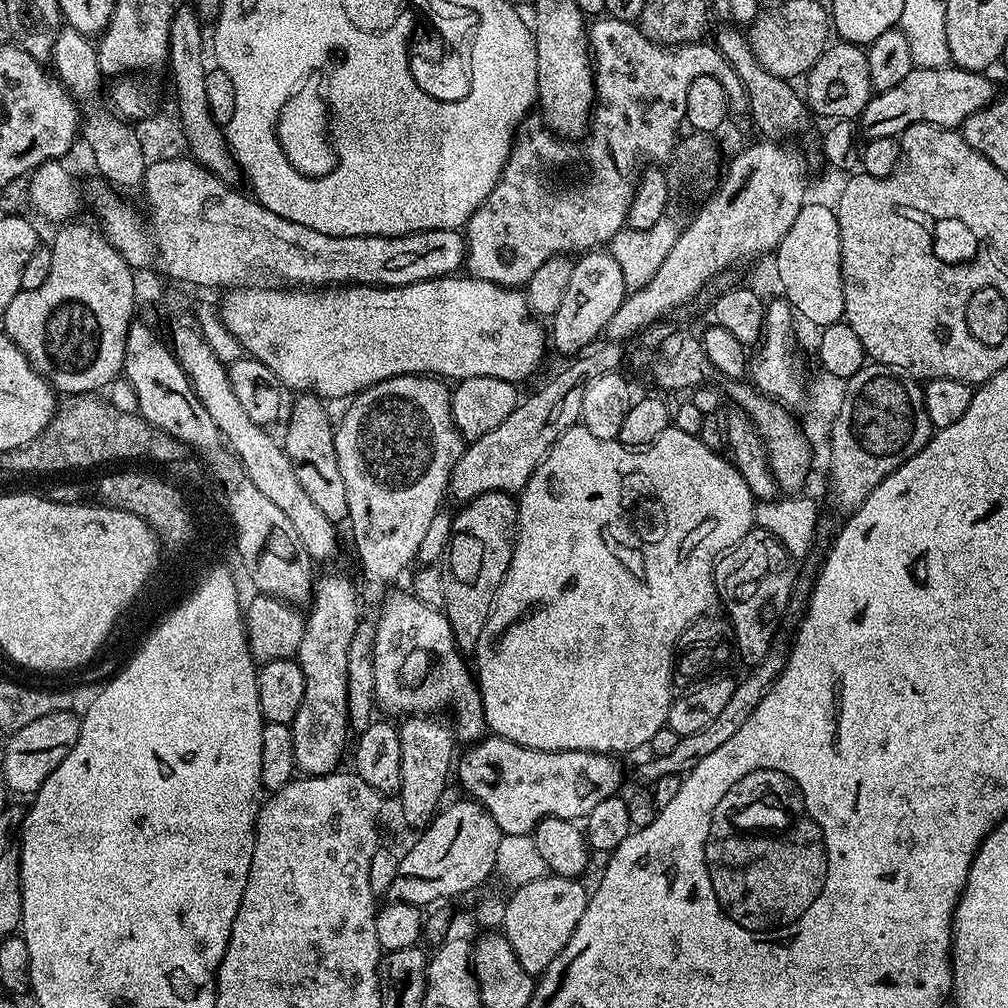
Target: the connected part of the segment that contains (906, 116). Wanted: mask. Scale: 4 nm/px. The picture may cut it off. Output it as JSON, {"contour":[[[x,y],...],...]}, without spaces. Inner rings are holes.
{"contour":[[[949,66],[946,68],[912,67],[910,74],[898,82],[891,90],[877,92],[864,113],[858,117],[858,128],[865,141],[887,136],[899,137],[910,126],[915,124],[933,124],[939,128],[959,129],[978,110],[992,103],[998,95],[987,80],[984,72],[967,72],[965,68]]]}

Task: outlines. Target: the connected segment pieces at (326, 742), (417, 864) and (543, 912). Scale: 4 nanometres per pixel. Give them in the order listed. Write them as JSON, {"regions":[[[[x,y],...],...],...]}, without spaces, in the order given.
{"regions":[[[[332,572],[329,576],[324,576],[315,581],[314,591],[312,593],[312,599],[310,601],[310,609],[312,613],[307,613],[304,621],[304,633],[302,634],[302,642],[300,643],[300,649],[297,650],[295,659],[302,666],[302,678],[306,678],[306,691],[302,693],[302,706],[298,706],[298,714],[291,722],[292,737],[294,738],[294,762],[297,769],[304,776],[325,776],[331,772],[337,771],[341,767],[340,759],[344,756],[344,747],[348,744],[348,736],[350,737],[350,729],[348,727],[348,675],[346,674],[346,665],[350,655],[350,638],[354,638],[354,630],[358,630],[360,621],[362,619],[362,613],[360,613],[360,604],[356,601],[356,592],[358,596],[358,590],[352,586],[352,580],[348,576],[339,576],[338,573]]],[[[471,798],[463,799],[433,816],[432,823],[417,835],[420,837],[409,846],[408,853],[400,856],[398,874],[394,874],[394,882],[390,882],[389,901],[432,906],[444,902],[447,896],[474,891],[479,884],[487,882],[488,876],[490,880],[496,870],[500,827],[482,805]]],[[[545,874],[515,889],[509,895],[512,897],[506,900],[502,935],[508,939],[518,962],[522,962],[527,972],[542,974],[554,958],[558,958],[566,942],[570,942],[570,934],[574,934],[574,926],[578,926],[578,918],[582,918],[590,895],[589,889],[584,889],[580,883],[571,876]]]]}

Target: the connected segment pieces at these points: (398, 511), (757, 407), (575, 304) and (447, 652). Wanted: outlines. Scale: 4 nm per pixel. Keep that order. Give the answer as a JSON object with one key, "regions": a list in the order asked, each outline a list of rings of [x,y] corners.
{"regions":[[[[417,374],[414,376],[395,376],[389,380],[378,382],[374,386],[357,392],[351,397],[348,409],[344,417],[338,420],[334,431],[336,434],[336,453],[338,454],[338,470],[342,470],[342,482],[346,482],[346,502],[348,503],[347,523],[352,524],[352,544],[356,547],[356,556],[360,559],[360,568],[364,571],[364,590],[362,592],[370,599],[379,601],[385,595],[384,584],[392,584],[408,568],[408,563],[413,563],[418,554],[418,546],[422,546],[422,538],[426,535],[426,529],[430,522],[434,522],[434,514],[441,511],[443,500],[446,500],[448,490],[448,479],[458,462],[458,458],[464,453],[466,441],[454,426],[452,417],[452,393],[449,385],[443,379],[433,378],[428,374]]],[[[722,378],[718,386],[721,395],[725,399],[731,398],[733,405],[748,414],[753,421],[764,442],[768,463],[779,489],[788,494],[797,493],[804,485],[805,476],[810,472],[812,460],[810,444],[805,438],[799,419],[783,404],[758,393],[753,385],[745,381]]],[[[589,250],[573,263],[570,274],[570,286],[562,297],[558,310],[550,318],[550,344],[558,351],[575,357],[591,349],[604,336],[604,327],[614,318],[618,306],[622,306],[626,289],[622,278],[622,269],[608,250]]],[[[404,590],[404,592],[389,591],[383,597],[382,603],[379,605],[380,617],[375,617],[374,623],[376,626],[376,633],[374,634],[374,690],[376,691],[377,705],[382,709],[385,708],[388,712],[404,712],[403,714],[428,714],[433,710],[432,704],[452,704],[452,716],[456,719],[454,723],[454,736],[457,741],[475,742],[485,735],[486,725],[484,722],[484,711],[482,710],[482,698],[480,697],[480,689],[476,683],[476,678],[471,667],[464,665],[465,657],[461,655],[460,648],[456,645],[456,639],[452,633],[452,627],[448,621],[448,617],[444,615],[443,611],[437,608],[426,606],[426,602],[422,602],[417,596],[412,595],[411,591]]]]}

